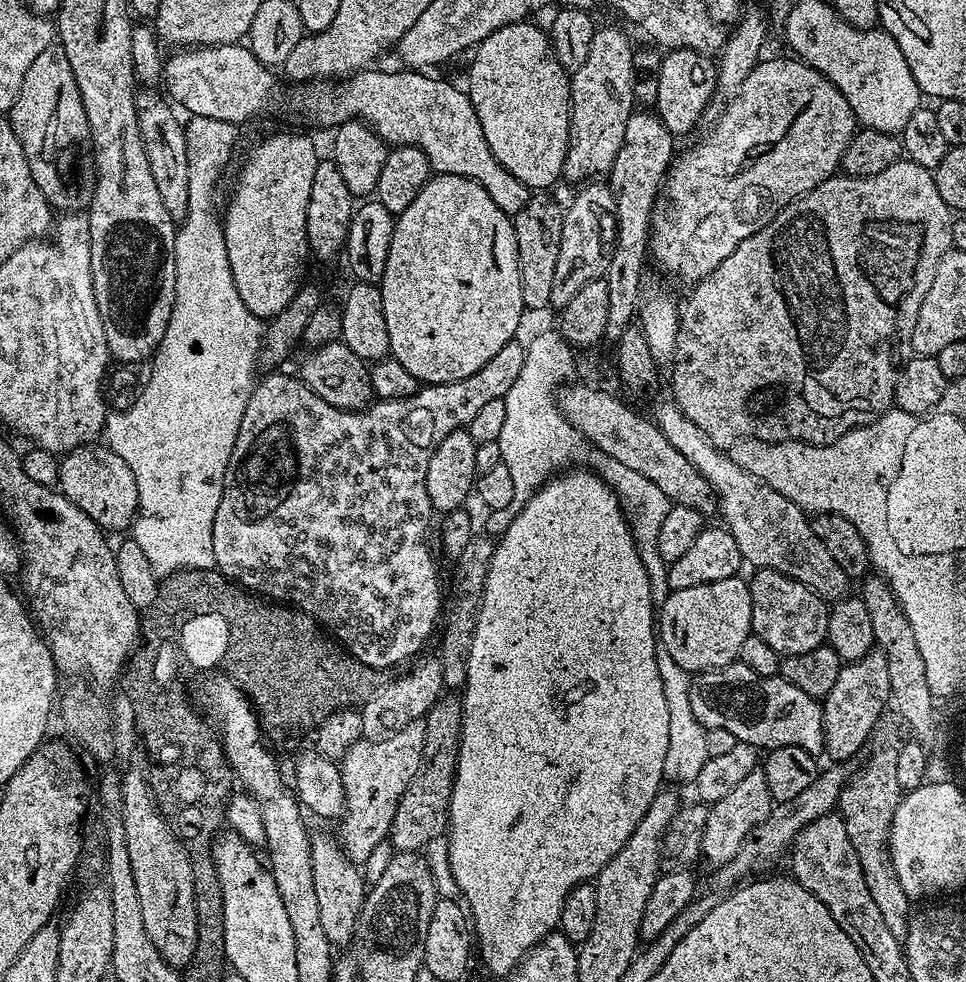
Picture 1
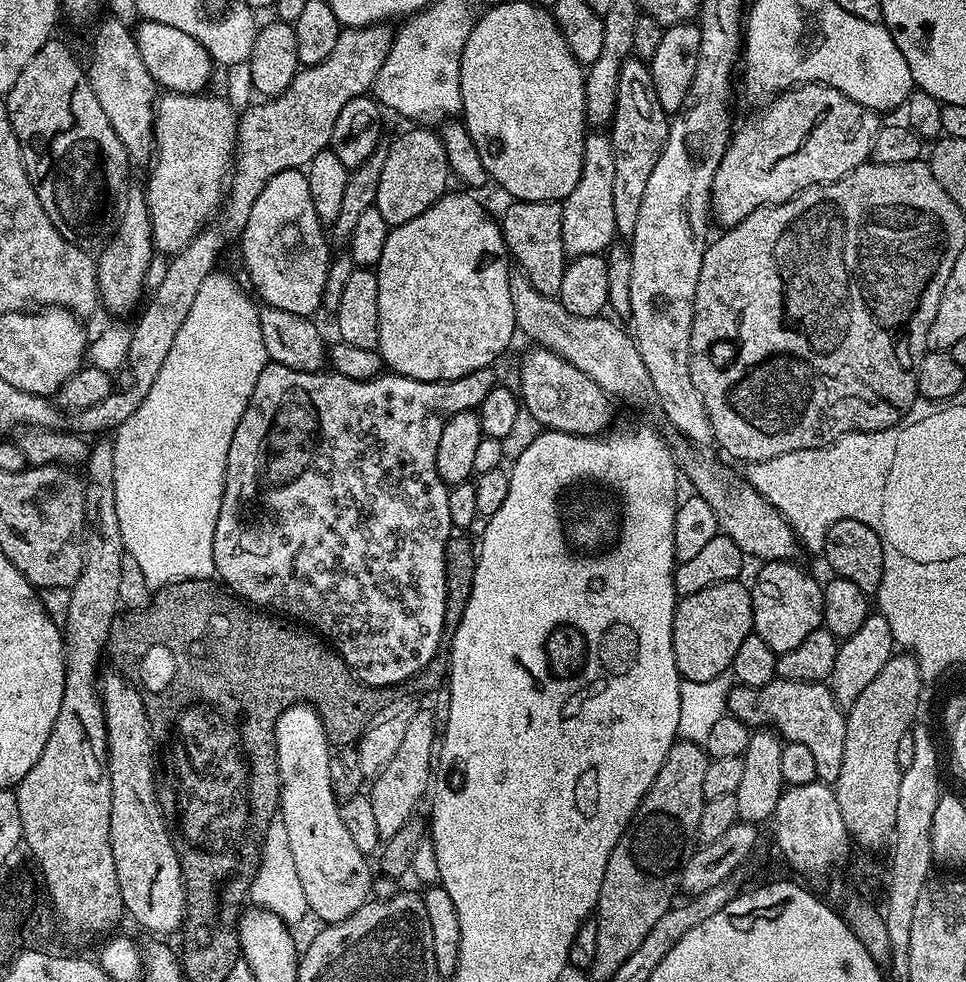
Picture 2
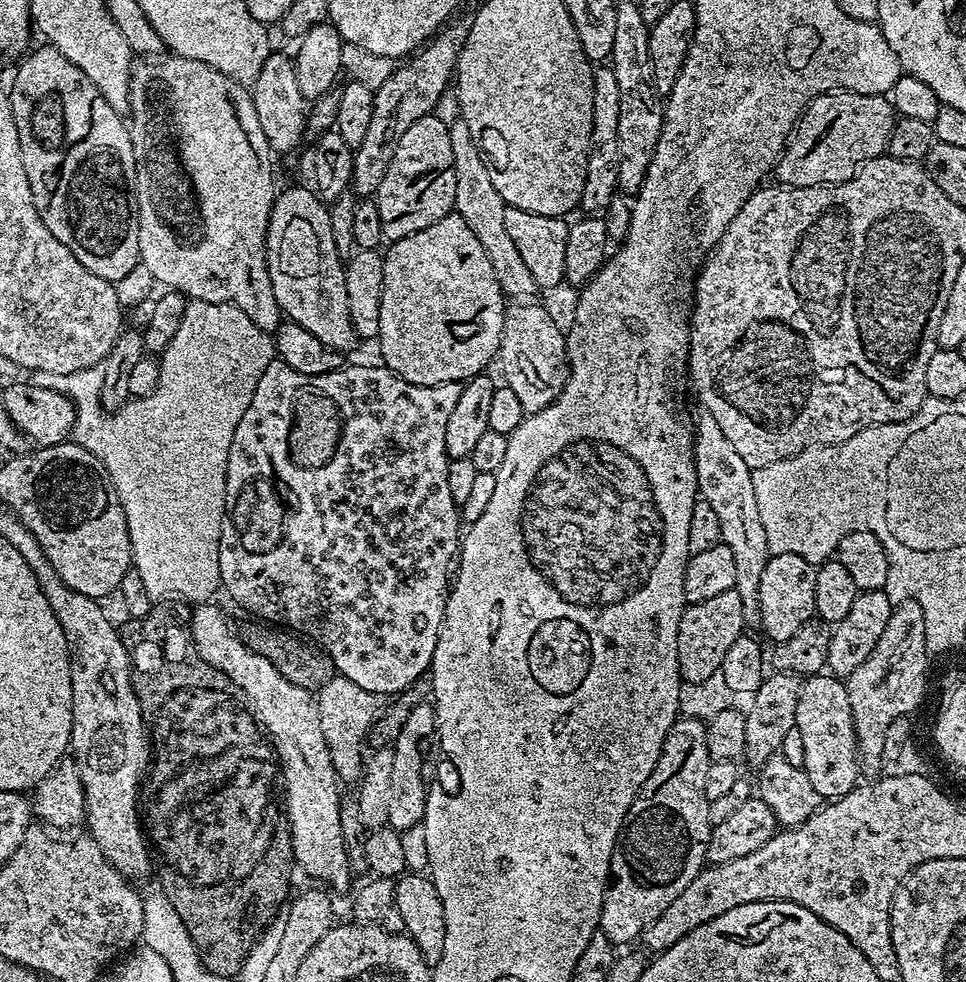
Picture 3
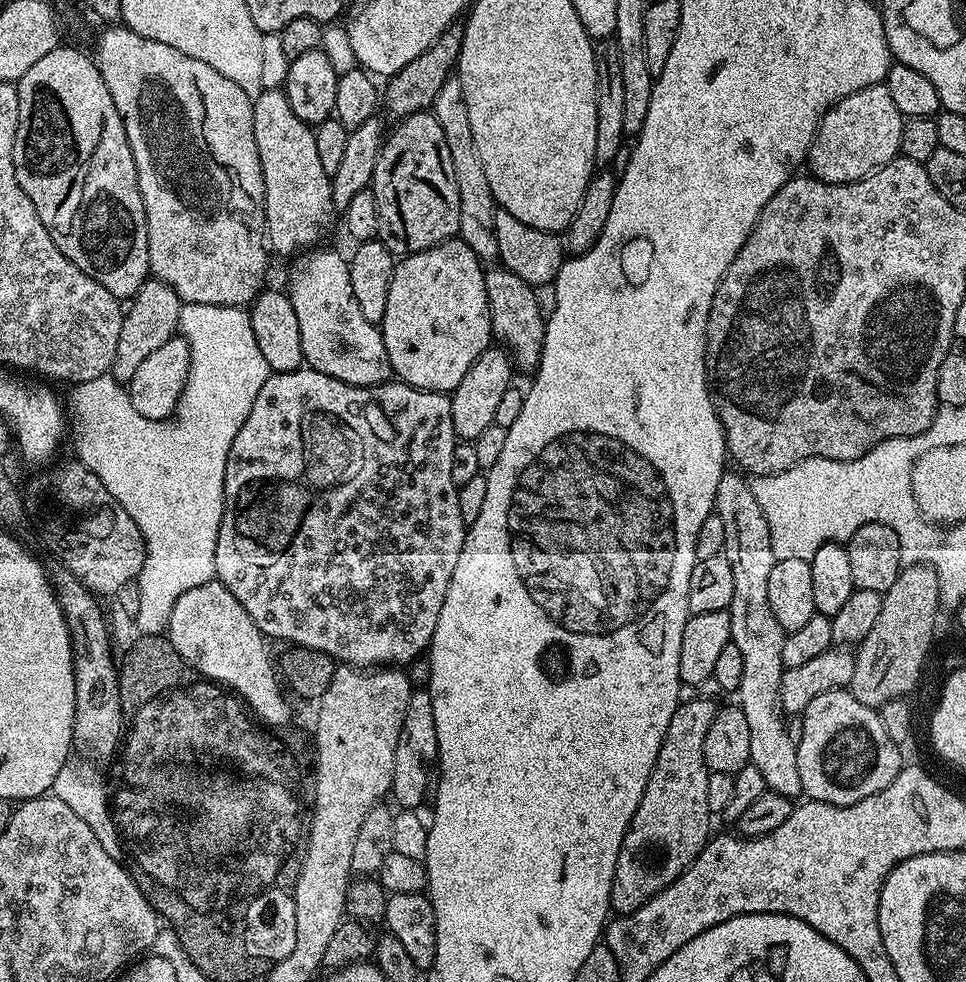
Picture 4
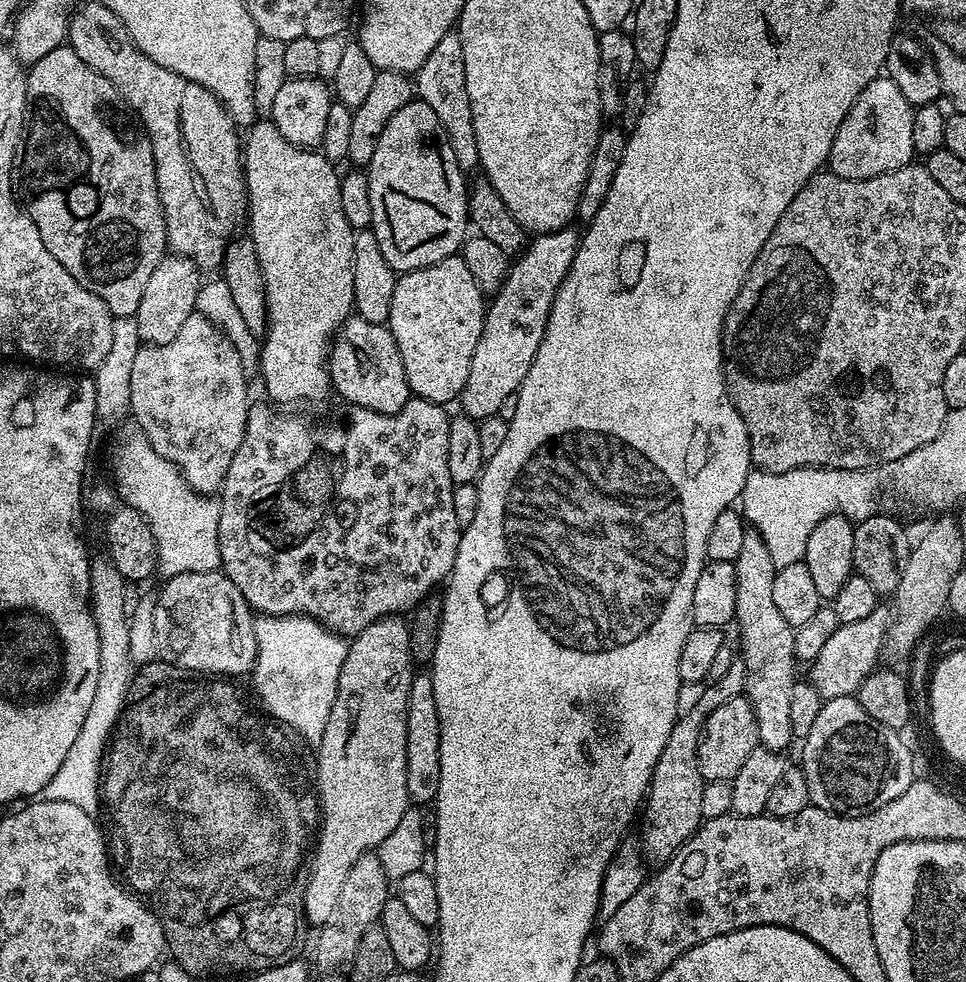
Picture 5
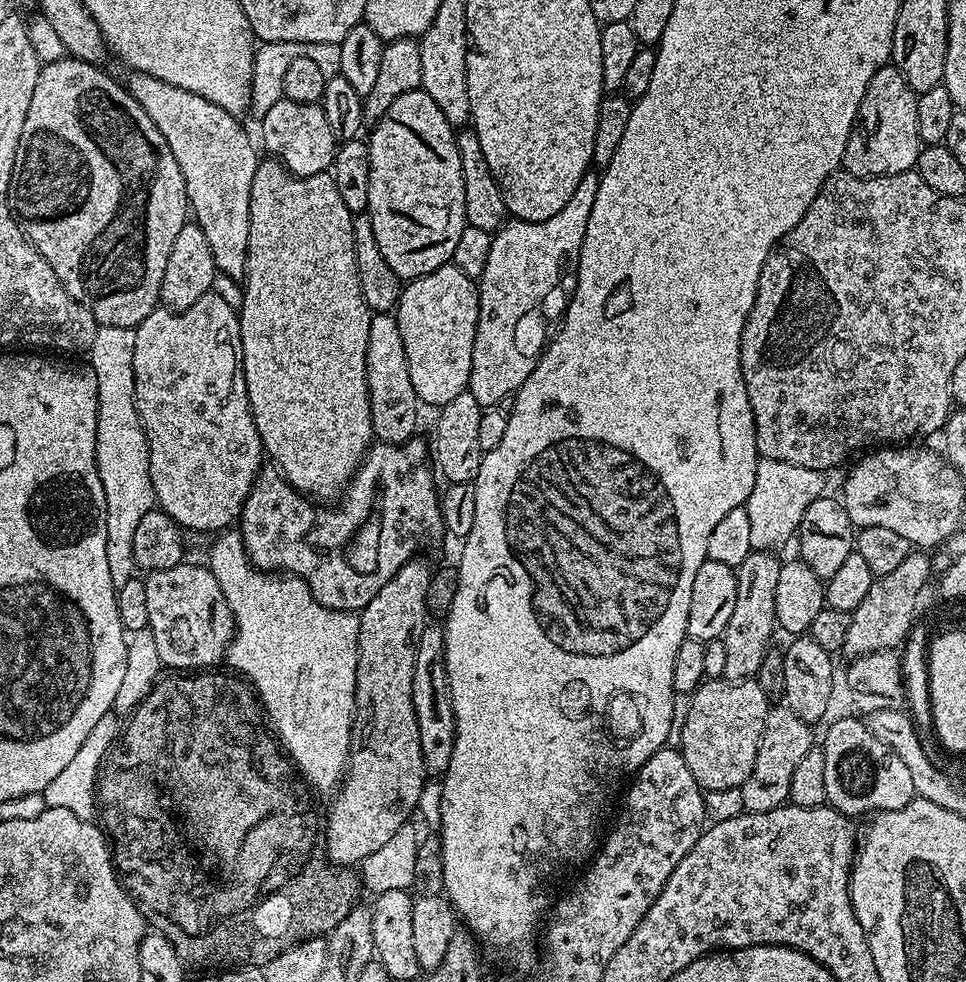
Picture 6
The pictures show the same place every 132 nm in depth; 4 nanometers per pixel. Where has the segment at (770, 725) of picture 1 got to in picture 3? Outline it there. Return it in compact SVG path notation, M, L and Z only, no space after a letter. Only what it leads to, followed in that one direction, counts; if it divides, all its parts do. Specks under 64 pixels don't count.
M821 674L809 676L801 683L795 728L802 734L802 742L806 745L803 769L821 798L839 798L857 787L862 761L856 747L856 726L843 679Z

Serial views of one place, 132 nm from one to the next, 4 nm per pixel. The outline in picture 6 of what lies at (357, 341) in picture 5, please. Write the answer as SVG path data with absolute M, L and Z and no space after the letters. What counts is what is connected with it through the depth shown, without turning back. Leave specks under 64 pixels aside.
M376 314L370 326L370 342L366 350L366 374L370 394L372 434L383 444L404 444L413 439L416 432L416 408L414 382L410 382L410 370L406 366L406 350L402 346L402 334L398 330L395 315Z

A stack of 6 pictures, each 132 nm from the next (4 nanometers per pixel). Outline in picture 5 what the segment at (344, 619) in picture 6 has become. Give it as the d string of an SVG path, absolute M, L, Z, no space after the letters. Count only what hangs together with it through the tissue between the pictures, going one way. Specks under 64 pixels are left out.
M265 616L256 620L256 664L259 667L261 692L277 716L296 724L305 741L318 742L326 734L330 706L334 706L338 674L346 662L349 641L313 620L311 616Z

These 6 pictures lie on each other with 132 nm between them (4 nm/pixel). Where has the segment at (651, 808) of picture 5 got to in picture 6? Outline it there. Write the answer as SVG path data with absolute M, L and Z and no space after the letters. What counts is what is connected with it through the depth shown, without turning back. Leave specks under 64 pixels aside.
M753 550L746 562L735 568L738 598L734 601L730 622L726 622L726 630L722 637L726 646L726 670L723 674L725 680L753 679L773 647L772 635L778 632L774 593L778 586L778 570L782 563L781 557L776 556L779 555L772 550Z

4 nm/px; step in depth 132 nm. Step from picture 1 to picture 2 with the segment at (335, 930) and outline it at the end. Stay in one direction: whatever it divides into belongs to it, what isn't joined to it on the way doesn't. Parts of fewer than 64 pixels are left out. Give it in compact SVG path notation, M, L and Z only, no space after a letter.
M291 704L276 720L274 730L276 743L276 765L280 771L280 807L279 819L286 822L286 835L290 838L290 854L294 854L294 867L298 870L298 878L302 878L302 891L306 894L309 913L317 916L321 925L337 924L354 910L369 903L372 896L374 868L368 865L369 857L350 838L350 830L346 830L346 822L342 822L340 804L337 801L330 782L330 762L333 749L330 747L328 732L324 728L323 718L316 713L311 704Z

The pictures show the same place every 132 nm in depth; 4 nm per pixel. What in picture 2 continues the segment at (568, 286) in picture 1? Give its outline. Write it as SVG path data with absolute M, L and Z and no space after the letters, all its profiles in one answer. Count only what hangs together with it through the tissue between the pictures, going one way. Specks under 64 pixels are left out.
M592 130L585 135L578 186L570 190L562 203L562 246L565 253L572 258L607 253L618 236L614 222L614 146L607 131Z

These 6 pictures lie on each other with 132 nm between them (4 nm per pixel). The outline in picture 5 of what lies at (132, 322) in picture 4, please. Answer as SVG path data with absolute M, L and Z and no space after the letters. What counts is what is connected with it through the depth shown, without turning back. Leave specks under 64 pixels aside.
M165 254L162 262L154 266L154 274L146 282L146 291L142 293L142 302L138 302L136 322L138 334L144 344L165 344L182 330L186 318L196 312L196 299L202 283L201 269L195 262L185 256Z

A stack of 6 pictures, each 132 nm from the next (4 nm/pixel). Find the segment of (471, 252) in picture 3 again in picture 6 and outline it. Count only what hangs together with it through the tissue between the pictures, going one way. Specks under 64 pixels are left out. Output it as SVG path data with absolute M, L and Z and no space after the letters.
M451 262L403 285L394 315L398 322L398 330L402 334L402 346L406 350L406 366L410 370L410 382L414 382L414 394L421 405L433 404L433 409L438 410L446 402L458 398L458 394L468 391L479 309L480 289L477 281L471 276L462 274L462 270L458 270Z

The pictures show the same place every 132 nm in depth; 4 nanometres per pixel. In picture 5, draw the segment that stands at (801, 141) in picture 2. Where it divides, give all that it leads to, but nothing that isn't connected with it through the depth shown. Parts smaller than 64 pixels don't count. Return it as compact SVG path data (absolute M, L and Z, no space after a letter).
M881 74L869 82L862 90L862 94L850 106L850 110L842 118L842 126L834 134L834 142L830 146L827 167L838 178L851 180L869 180L878 174L886 174L890 170L898 170L902 166L913 163L914 160L914 105L906 102L902 90L894 86L894 82Z

